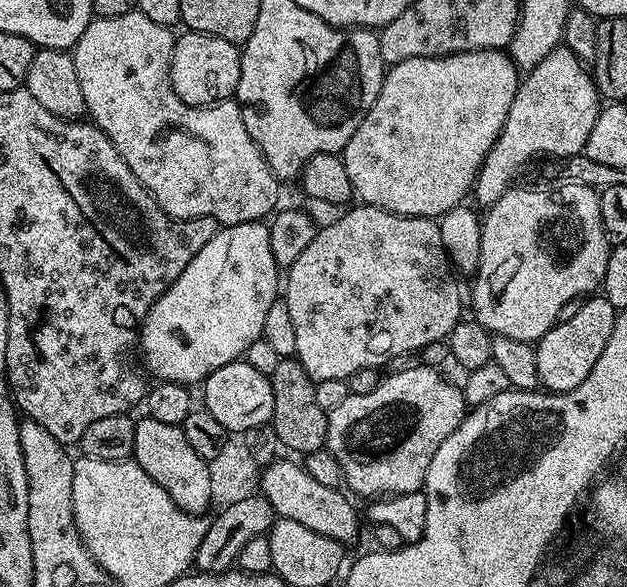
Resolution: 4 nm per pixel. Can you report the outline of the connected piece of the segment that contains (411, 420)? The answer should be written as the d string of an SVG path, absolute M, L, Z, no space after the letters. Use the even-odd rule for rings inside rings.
M408 367L386 376L377 387L361 395L346 396L336 408L328 411L326 450L338 461L347 490L353 496L387 497L419 491L424 485L426 469L430 469L430 457L434 457L438 445L458 429L465 414L464 393L457 384L455 387L432 367Z

